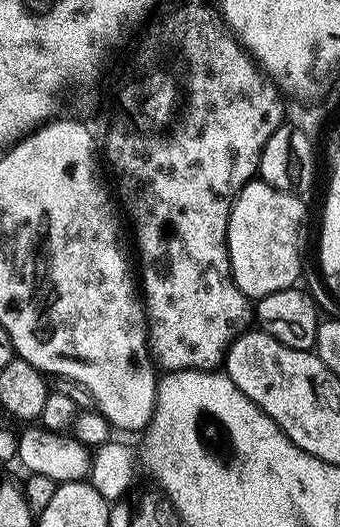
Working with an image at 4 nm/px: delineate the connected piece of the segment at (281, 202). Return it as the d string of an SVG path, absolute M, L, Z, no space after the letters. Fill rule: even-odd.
M254 179L237 192L233 199L233 210L229 213L227 243L229 244L229 266L233 281L247 299L266 297L275 291L292 289L302 276L301 224L305 221L305 205L295 193L284 193L263 180Z

